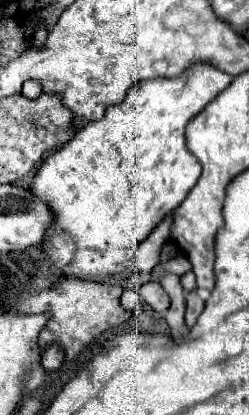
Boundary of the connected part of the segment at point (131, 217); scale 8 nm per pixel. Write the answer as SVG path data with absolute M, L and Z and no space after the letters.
M196 64L194 68L190 68L186 74L182 74L180 78L154 78L154 80L144 80L140 84L136 84L124 98L122 104L116 104L116 106L110 106L106 108L106 114L102 120L96 120L96 122L88 122L84 128L80 128L76 132L76 136L66 142L60 150L56 150L54 154L50 154L44 164L40 166L40 170L36 172L34 180L32 180L32 186L30 186L30 192L34 196L38 196L40 200L44 200L52 212L52 224L48 226L46 234L44 234L44 242L40 246L42 250L42 258L40 260L34 260L34 266L36 266L36 272L34 272L34 278L28 282L28 292L42 292L44 288L48 288L50 284L54 284L58 278L62 276L118 276L122 274L124 270L132 268L134 266L134 252L138 248L140 242L146 240L146 236L152 232L152 228L156 228L156 224L166 216L170 214L174 208L178 208L182 204L182 200L186 198L186 194L190 192L190 188L196 184L196 180L200 178L200 172L202 172L202 166L200 162L188 152L186 144L184 144L184 126L188 124L188 120L192 116L196 116L198 112L204 110L204 106L208 102L212 102L224 88L228 88L232 82L232 76L208 66L208 64Z

